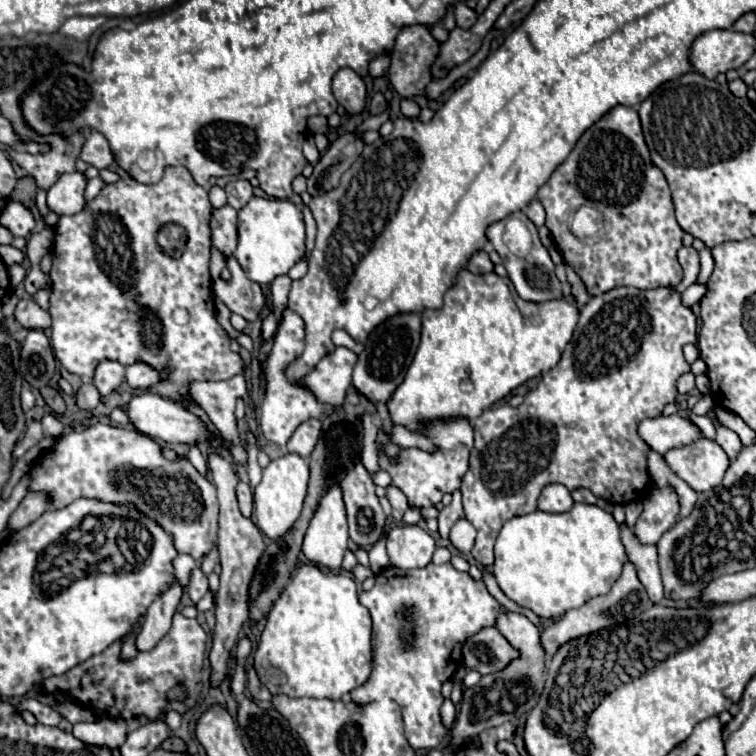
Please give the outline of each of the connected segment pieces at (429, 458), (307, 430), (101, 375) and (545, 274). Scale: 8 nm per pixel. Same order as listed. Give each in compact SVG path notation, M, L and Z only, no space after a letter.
M437 420L425 426L425 436L437 444L435 454L421 452L417 448L405 448L397 464L391 464L385 456L379 456L381 470L387 470L397 486L415 508L427 508L441 502L443 494L455 492L461 486L461 478L469 468L469 450L473 448L473 428L467 420Z
M307 420L293 432L289 442L285 444L285 450L289 454L299 454L301 458L307 460L315 448L317 440L319 440L319 434L321 434L321 422L319 420Z
M113 360L101 362L93 376L93 384L101 396L113 394L121 386L123 380L125 380L125 366L119 362L113 362Z
M517 212L517 216L527 224L527 228L529 228L529 232L531 232L531 236L533 236L533 248L531 248L531 252L529 252L527 258L519 258L519 256L515 256L513 252L509 252L509 248L505 248L505 244L503 244L503 240L501 240L503 228L505 228L505 226L503 226L505 220L499 220L499 222L491 224L491 226L487 228L487 238L493 242L495 250L497 250L499 256L503 258L503 264L505 264L505 268L507 268L507 272L509 272L511 282L515 284L517 294L519 294L523 300L529 300L529 302L547 302L547 300L559 300L559 298L563 298L563 296L565 296L565 288L563 288L563 284L561 284L561 282L557 280L557 276L555 276L555 266L553 266L553 262L551 262L551 258L549 258L549 252L545 250L545 246L541 244L539 236L537 236L537 228L533 226L533 222L531 222L523 212Z

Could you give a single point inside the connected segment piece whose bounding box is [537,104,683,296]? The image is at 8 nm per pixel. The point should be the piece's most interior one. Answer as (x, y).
(610, 166)

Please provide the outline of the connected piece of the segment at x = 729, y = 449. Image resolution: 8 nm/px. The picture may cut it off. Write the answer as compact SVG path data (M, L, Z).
M714 404L709 410L709 416L713 418L713 422L715 422L715 426L717 426L717 438L715 438L715 442L727 452L727 456L731 458L731 460L735 460L737 458L737 454L741 452L741 448L743 448L743 444L741 444L741 440L739 440L739 436L733 432L733 430L727 430L727 428L723 428L717 420L715 420L715 408L717 406Z

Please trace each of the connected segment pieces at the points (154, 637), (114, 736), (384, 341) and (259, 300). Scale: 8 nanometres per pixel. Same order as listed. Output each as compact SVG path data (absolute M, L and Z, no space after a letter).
M175 582L169 588L169 592L165 592L163 596L159 596L159 600L155 600L149 606L149 610L147 610L147 614L143 618L141 630L139 630L137 638L135 638L135 648L139 652L155 648L155 644L169 632L171 618L173 618L173 614L179 608L181 594L183 594L183 588L181 588L179 582Z
M147 716L133 718L133 720L101 718L97 722L79 722L73 726L73 736L77 736L85 744L115 750L125 742L125 738L131 730L135 730L147 722L149 722Z
M397 314L383 324L379 324L373 334L365 342L365 350L359 354L355 372L353 372L353 386L359 394L363 394L373 404L387 402L393 394L393 388L401 384L405 372L417 352L421 332L421 318L417 314Z
M229 256L227 268L231 272L231 282L213 282L213 292L219 302L223 302L231 312L241 314L247 322L255 322L263 308L263 294L259 284L251 282L235 256Z

